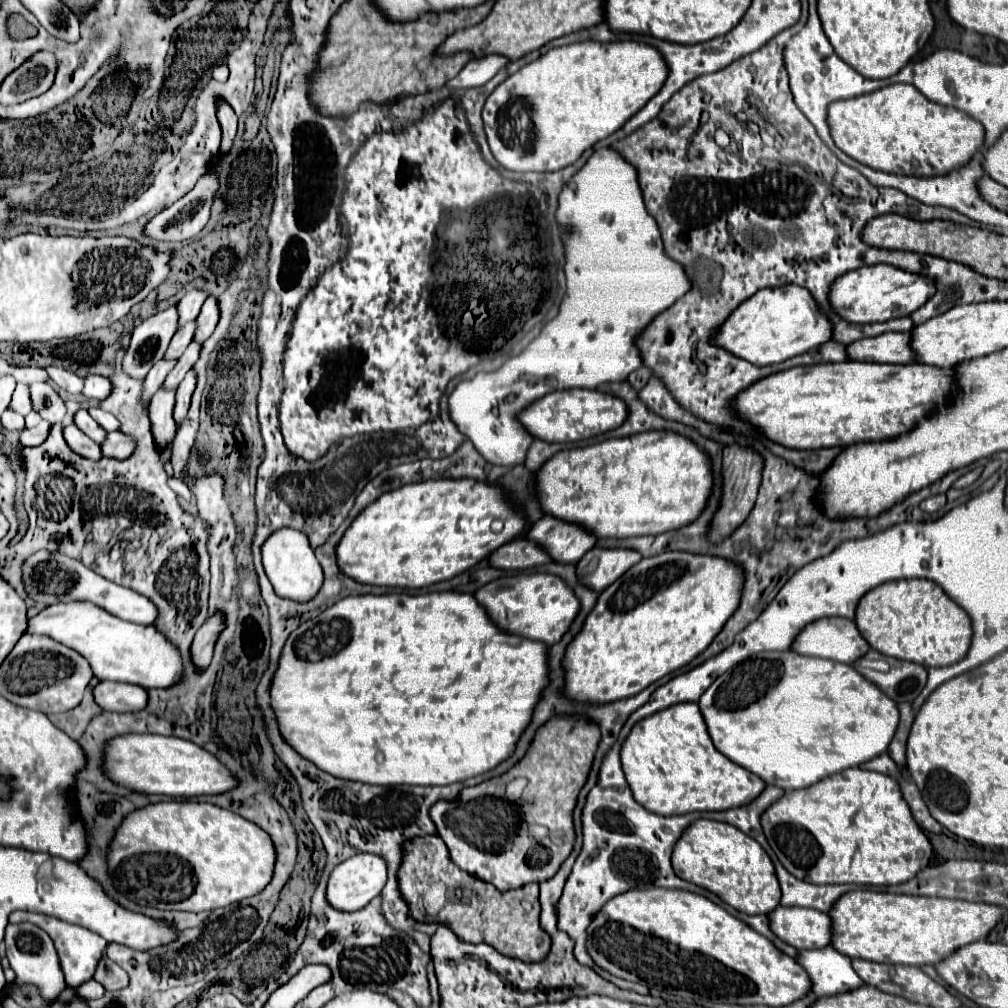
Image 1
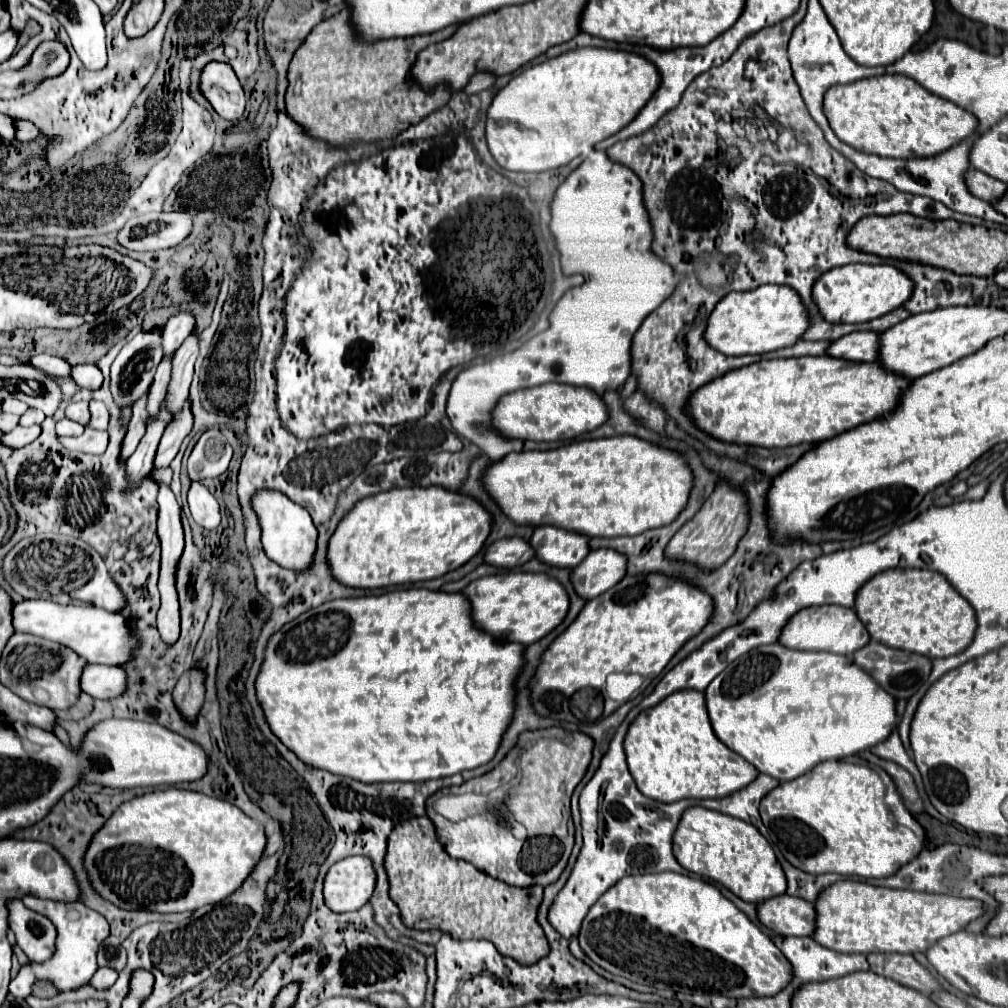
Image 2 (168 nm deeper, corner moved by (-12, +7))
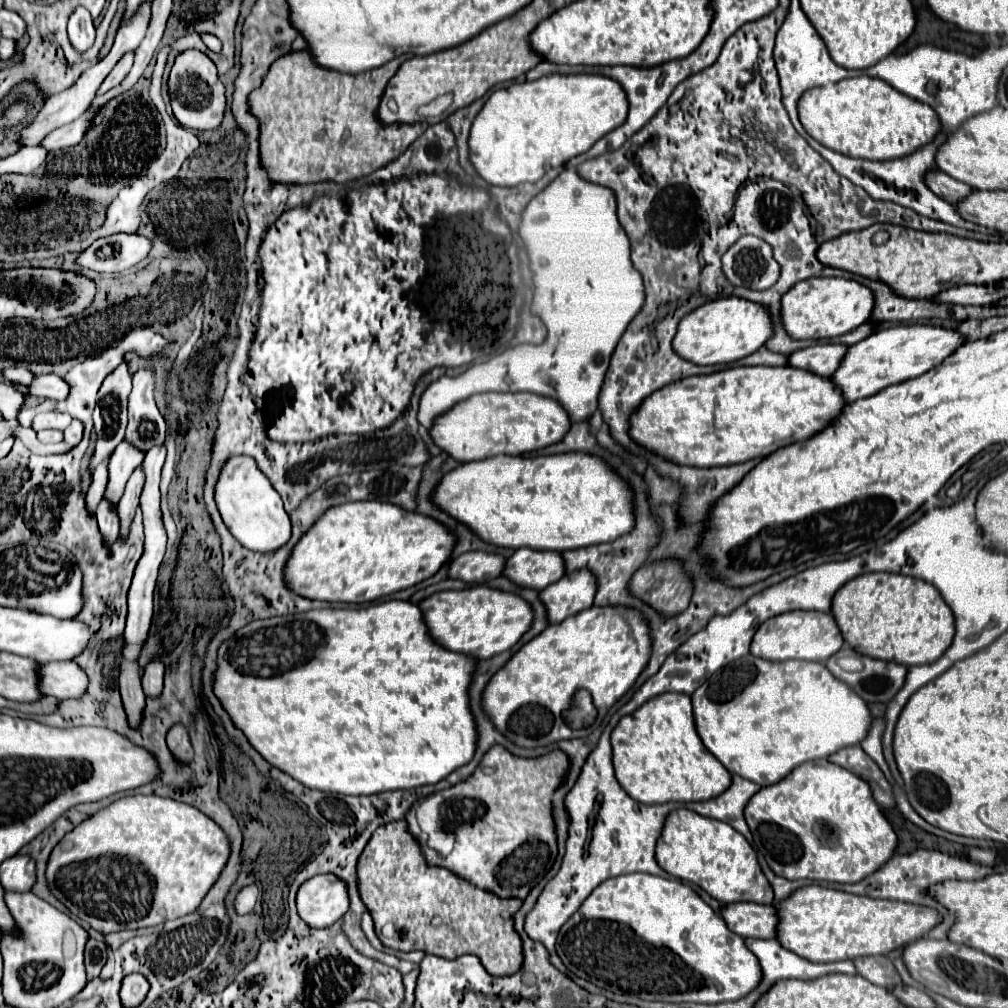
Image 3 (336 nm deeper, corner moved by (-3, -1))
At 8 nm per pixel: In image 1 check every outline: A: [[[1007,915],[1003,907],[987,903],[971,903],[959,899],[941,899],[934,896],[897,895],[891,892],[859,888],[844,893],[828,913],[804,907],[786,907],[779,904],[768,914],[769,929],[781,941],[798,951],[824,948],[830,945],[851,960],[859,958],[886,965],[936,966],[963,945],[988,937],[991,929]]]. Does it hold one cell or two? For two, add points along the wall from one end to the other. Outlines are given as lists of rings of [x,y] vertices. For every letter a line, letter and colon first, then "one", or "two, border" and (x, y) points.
A: two, border (828, 913), (831, 921), (830, 944)

